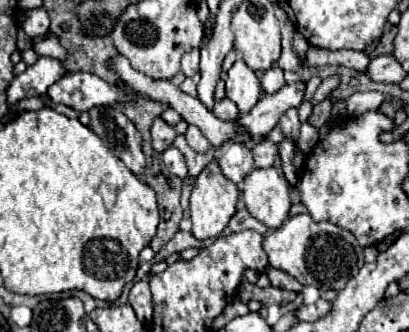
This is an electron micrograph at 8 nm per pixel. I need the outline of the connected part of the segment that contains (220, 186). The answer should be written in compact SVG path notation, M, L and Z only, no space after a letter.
M213 159L207 163L207 167L199 173L199 177L195 179L193 191L191 191L191 223L193 223L193 235L197 239L209 239L209 237L217 237L229 223L229 219L235 213L235 203L237 203L237 195L239 189L233 181L229 181L223 173L219 163Z

